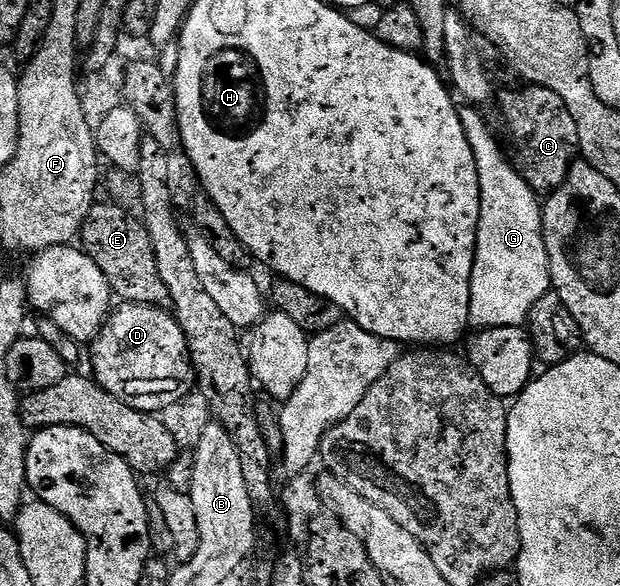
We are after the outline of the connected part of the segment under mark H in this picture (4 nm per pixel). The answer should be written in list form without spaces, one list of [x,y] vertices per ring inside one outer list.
[[[224,47],[215,49],[215,53],[211,53],[211,57],[207,57],[199,76],[199,110],[203,113],[203,121],[207,121],[207,129],[211,129],[211,133],[215,133],[215,137],[223,137],[226,141],[251,141],[251,137],[256,137],[258,133],[263,133],[263,129],[267,129],[267,117],[271,117],[271,89],[267,89],[267,73],[263,73],[263,65],[259,65],[259,57],[255,57],[255,53],[251,53],[251,49]]]

